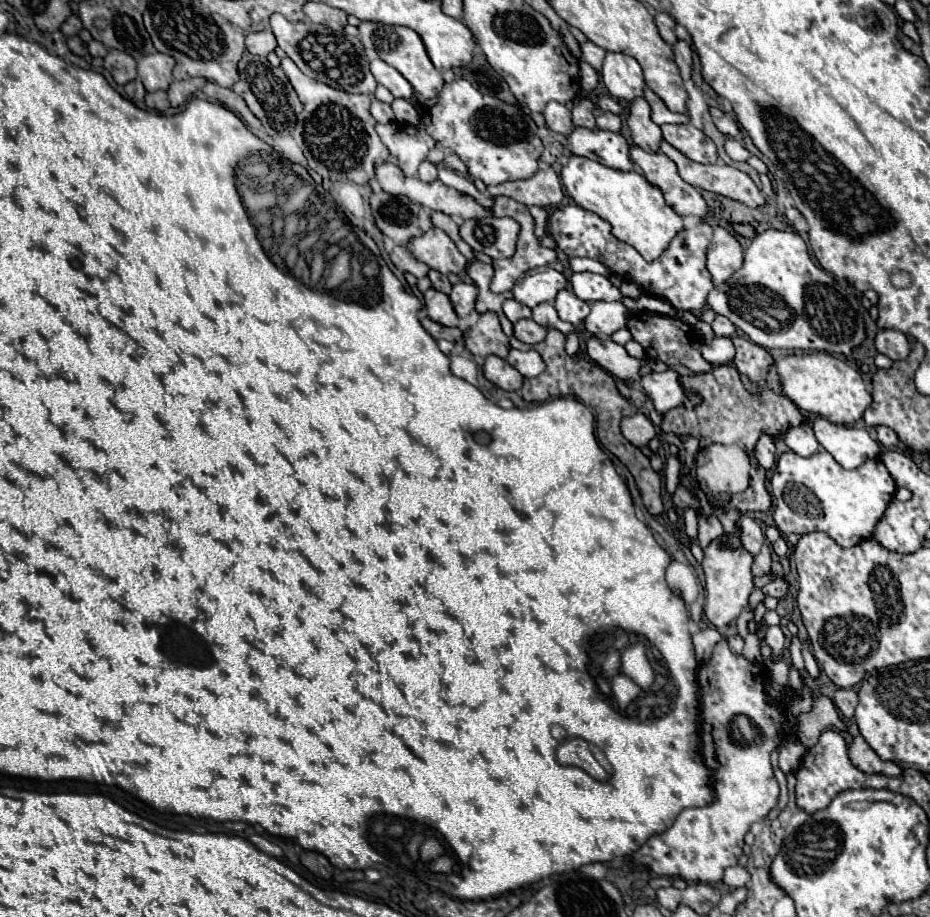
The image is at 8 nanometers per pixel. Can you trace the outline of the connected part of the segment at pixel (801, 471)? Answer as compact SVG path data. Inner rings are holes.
M821 447L811 457L801 457L793 451L787 451L779 457L773 477L771 477L771 497L773 497L773 519L777 529L783 535L805 535L811 531L823 531L827 533L837 545L841 547L853 547L865 539L871 537L875 523L881 519L887 503L891 501L895 493L895 481L891 479L887 467L881 463L879 457L867 459L861 467L847 471Z

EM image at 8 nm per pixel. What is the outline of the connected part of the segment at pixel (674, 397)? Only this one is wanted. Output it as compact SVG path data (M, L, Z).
M667 369L663 373L641 375L639 383L659 415L667 413L669 409L673 409L681 403L687 403L687 407L693 407L701 401L697 395L683 391L679 375L673 369Z

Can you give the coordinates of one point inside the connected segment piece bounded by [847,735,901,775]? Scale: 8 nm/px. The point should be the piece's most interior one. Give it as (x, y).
(862, 756)

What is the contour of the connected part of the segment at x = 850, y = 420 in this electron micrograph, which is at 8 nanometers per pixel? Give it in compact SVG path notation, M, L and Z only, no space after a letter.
M811 353L805 357L785 357L777 361L777 371L781 375L781 385L785 395L807 413L821 415L823 419L835 423L835 425L853 425L857 423L865 409L869 407L871 393L865 389L865 383L861 379L861 373L847 365L843 359L837 359L827 353Z

